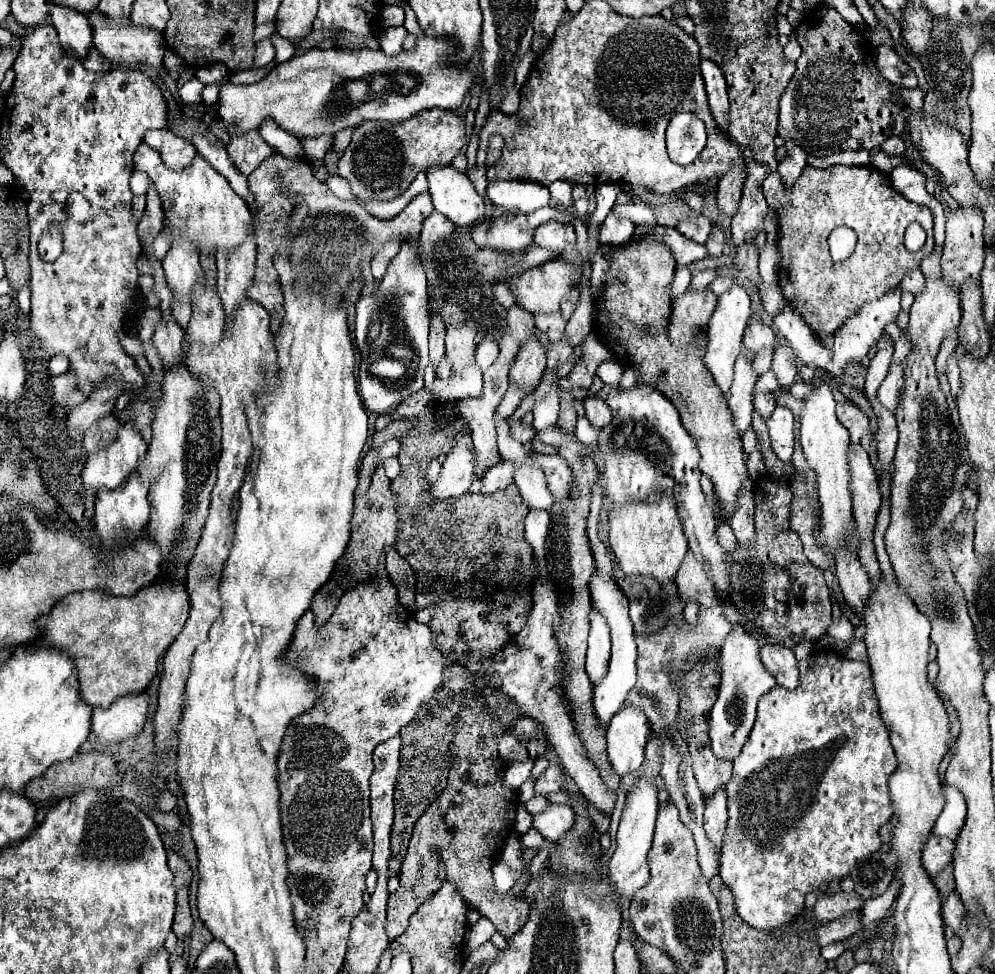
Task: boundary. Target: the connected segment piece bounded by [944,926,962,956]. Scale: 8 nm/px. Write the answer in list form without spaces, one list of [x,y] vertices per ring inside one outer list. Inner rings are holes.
[[[948,926],[944,928],[944,932],[946,932],[946,944],[948,944],[948,954],[950,954],[950,956],[954,956],[954,954],[956,954],[958,950],[960,950],[960,946],[962,946],[962,944],[960,944],[960,938],[958,938],[958,936],[954,934],[954,930],[952,930],[952,928],[948,928]]]

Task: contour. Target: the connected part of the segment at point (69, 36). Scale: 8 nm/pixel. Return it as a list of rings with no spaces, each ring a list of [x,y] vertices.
[[[50,4],[48,8],[50,8],[52,24],[60,34],[60,44],[64,46],[64,50],[74,58],[84,60],[94,46],[92,44],[92,24],[88,16],[72,12],[68,8],[60,8],[56,4]]]

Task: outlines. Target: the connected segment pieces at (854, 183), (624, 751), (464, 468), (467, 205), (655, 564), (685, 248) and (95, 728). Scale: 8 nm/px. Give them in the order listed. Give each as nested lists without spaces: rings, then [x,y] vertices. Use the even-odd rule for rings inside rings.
[[[806,166],[802,176],[792,186],[784,186],[776,170],[764,180],[762,190],[768,204],[776,212],[774,220],[776,220],[776,230],[778,230],[778,244],[776,244],[778,278],[780,278],[782,294],[786,302],[814,330],[816,336],[834,334],[850,316],[854,316],[862,308],[862,304],[874,302],[882,298],[886,292],[890,292],[892,288],[898,288],[902,276],[910,270],[920,270],[920,260],[934,250],[932,210],[928,206],[906,200],[900,192],[892,188],[890,176],[876,170],[874,166],[834,166],[832,170]],[[912,222],[918,222],[928,234],[926,244],[918,252],[908,252],[904,246],[904,232]],[[838,226],[848,226],[858,236],[854,252],[844,262],[832,262],[828,244],[826,244],[830,232]]]
[[[626,706],[610,720],[606,730],[608,760],[618,776],[630,774],[644,762],[644,748],[650,738],[650,726],[644,712]]]
[[[460,432],[454,436],[454,446],[448,452],[444,466],[442,466],[442,478],[430,486],[432,496],[438,498],[450,498],[450,496],[462,496],[468,492],[474,474],[474,452],[470,448],[470,436]],[[456,486],[460,492],[456,492]]]
[[[452,166],[430,168],[430,196],[434,208],[460,228],[474,228],[484,218],[484,198],[474,190],[468,174]]]
[[[664,494],[660,500],[652,502],[630,502],[620,508],[614,506],[610,510],[610,548],[626,576],[654,576],[660,584],[672,582],[688,550],[674,496]]]
[[[636,224],[634,226],[634,236],[640,236],[640,234],[652,234],[652,236],[662,238],[664,244],[670,248],[670,252],[672,252],[672,256],[674,256],[678,266],[688,266],[688,264],[708,256],[706,248],[702,244],[696,244],[694,240],[682,236],[674,226]]]
[[[128,694],[118,698],[106,710],[94,708],[90,730],[102,746],[118,744],[142,732],[146,714],[148,714],[148,696]]]

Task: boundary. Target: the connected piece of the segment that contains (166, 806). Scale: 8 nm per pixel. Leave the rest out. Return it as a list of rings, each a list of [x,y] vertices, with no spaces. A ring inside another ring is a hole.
[[[165,790],[158,798],[157,806],[163,812],[169,812],[175,808],[176,803],[176,796],[170,790]]]

